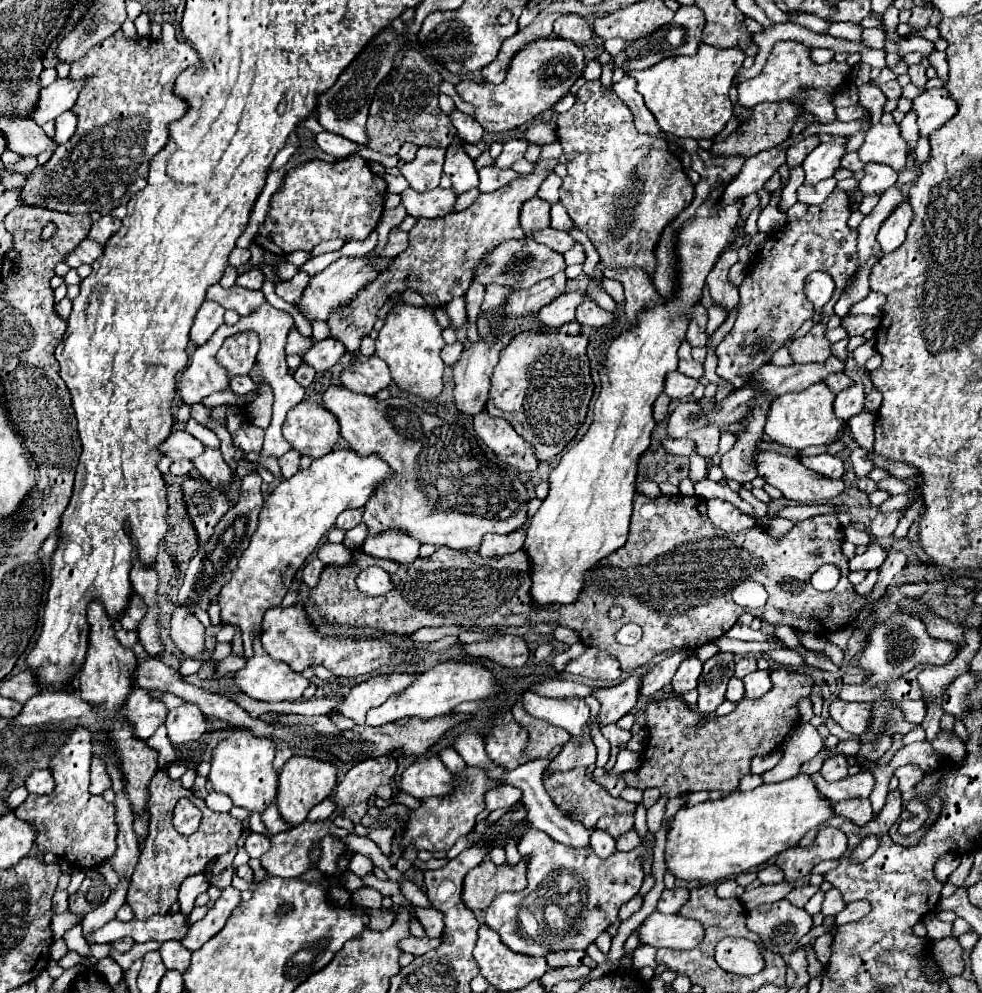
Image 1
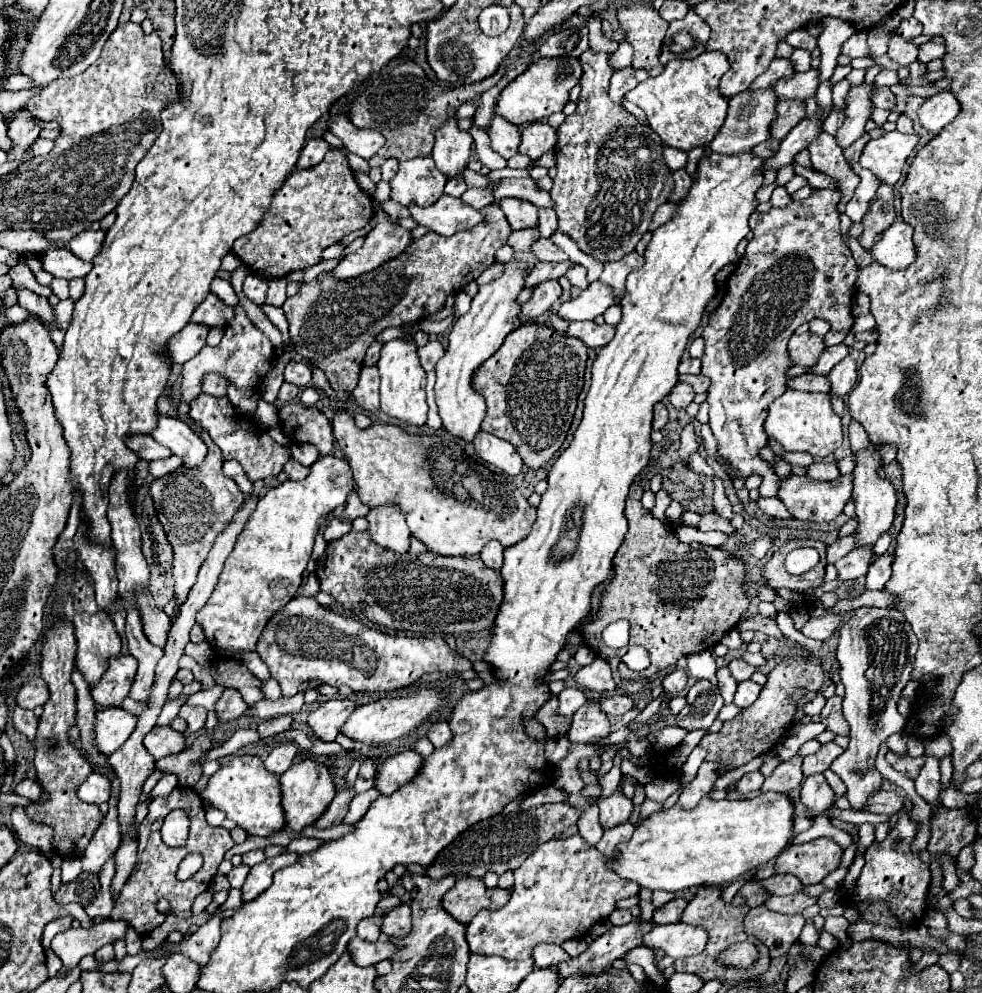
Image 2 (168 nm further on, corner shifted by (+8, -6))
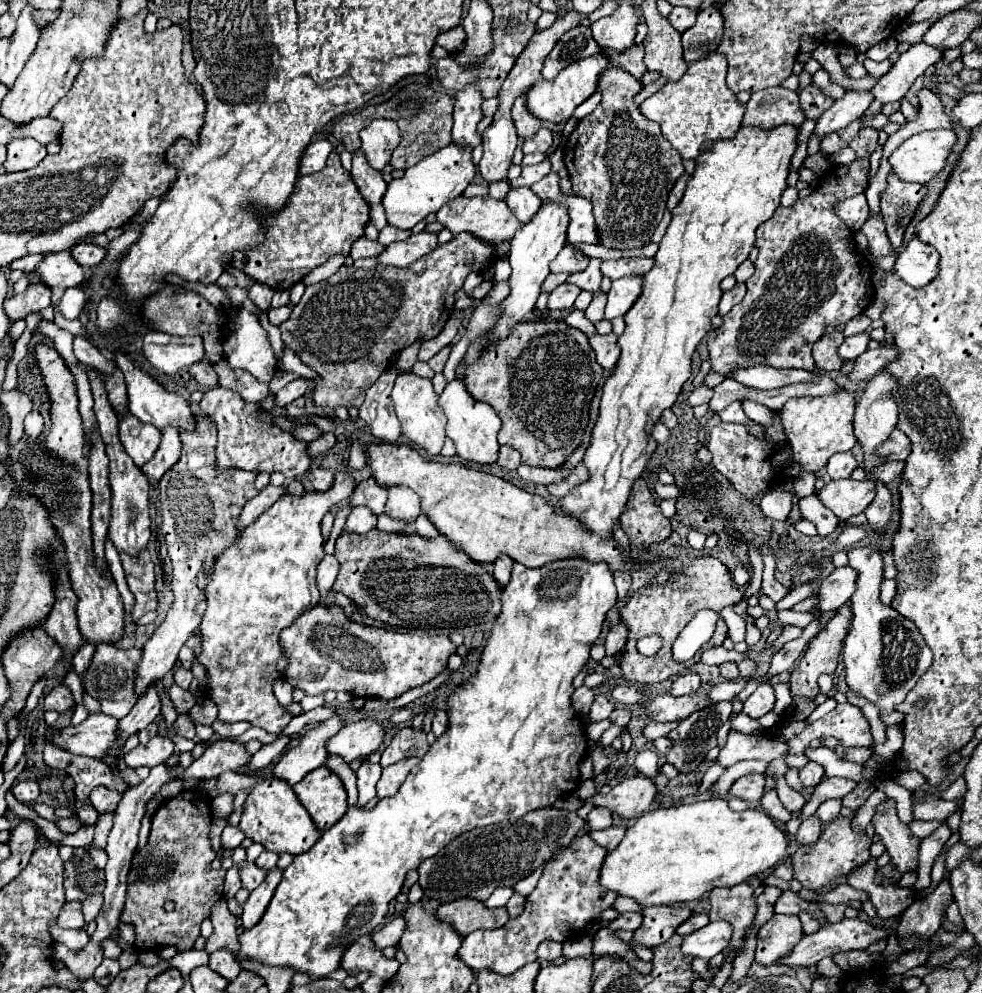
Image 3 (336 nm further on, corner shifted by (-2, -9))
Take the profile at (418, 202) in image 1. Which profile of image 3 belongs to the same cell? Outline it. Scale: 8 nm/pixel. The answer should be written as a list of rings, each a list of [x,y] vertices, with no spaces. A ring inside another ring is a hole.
[[[457,197],[453,201],[449,201],[449,205],[443,205],[437,211],[437,221],[449,229],[453,235],[459,235],[463,231],[467,233],[475,233],[475,237],[489,241],[489,243],[499,243],[503,239],[511,239],[513,233],[521,227],[521,223],[515,219],[515,215],[509,211],[505,201],[495,201],[493,197]]]

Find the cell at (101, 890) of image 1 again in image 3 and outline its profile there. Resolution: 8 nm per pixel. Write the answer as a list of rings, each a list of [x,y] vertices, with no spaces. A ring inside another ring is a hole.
[[[73,857],[65,863],[65,897],[67,901],[85,901],[89,895],[103,893],[105,873],[99,869],[91,857]]]

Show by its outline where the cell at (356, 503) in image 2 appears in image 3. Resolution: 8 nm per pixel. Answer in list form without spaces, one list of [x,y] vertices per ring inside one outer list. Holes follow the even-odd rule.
[[[371,477],[367,481],[361,481],[357,485],[357,493],[353,493],[351,497],[351,505],[357,507],[357,505],[365,505],[369,507],[375,515],[381,515],[383,513],[383,507],[385,507],[385,501],[387,501],[387,491],[381,489],[381,485],[377,485],[377,481]]]

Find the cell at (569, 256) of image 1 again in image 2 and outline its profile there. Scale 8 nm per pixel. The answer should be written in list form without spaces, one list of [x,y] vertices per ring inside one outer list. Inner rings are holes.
[[[575,264],[575,266],[567,272],[567,278],[569,278],[569,282],[571,282],[573,286],[577,286],[579,290],[587,290],[587,286],[589,286],[587,270],[585,270],[583,266],[579,266],[579,264]]]

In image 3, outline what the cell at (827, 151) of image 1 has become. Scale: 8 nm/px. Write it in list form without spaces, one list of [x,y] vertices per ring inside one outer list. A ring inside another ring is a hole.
[[[917,43],[909,51],[901,53],[899,61],[891,67],[887,75],[883,75],[875,87],[869,91],[873,95],[873,103],[863,113],[861,119],[873,119],[881,113],[881,107],[887,103],[893,103],[897,99],[903,99],[913,81],[925,73],[929,65],[939,63],[943,57],[943,51],[937,47],[931,47],[927,43]]]

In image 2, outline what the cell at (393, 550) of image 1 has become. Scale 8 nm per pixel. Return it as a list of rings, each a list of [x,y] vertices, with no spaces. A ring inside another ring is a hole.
[[[377,506],[367,514],[369,534],[379,546],[403,554],[409,550],[409,526],[399,506]]]

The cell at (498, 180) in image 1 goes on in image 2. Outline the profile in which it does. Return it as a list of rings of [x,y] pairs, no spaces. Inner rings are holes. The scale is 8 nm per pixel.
[[[505,178],[497,188],[495,188],[495,200],[501,198],[521,198],[527,200],[531,204],[535,204],[537,208],[553,208],[555,202],[551,200],[549,192],[539,190],[539,186],[533,178]]]

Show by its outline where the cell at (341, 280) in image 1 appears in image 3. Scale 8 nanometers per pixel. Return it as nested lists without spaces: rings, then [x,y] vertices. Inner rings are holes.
[[[421,231],[417,235],[411,235],[405,241],[397,241],[385,247],[385,251],[379,255],[379,265],[395,265],[395,267],[407,267],[415,263],[419,257],[431,253],[437,247],[437,235]]]

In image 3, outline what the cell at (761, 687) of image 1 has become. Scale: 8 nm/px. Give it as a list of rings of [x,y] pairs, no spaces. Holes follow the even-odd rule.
[[[763,683],[759,685],[751,695],[749,699],[743,703],[743,713],[747,713],[749,717],[757,719],[765,713],[769,713],[775,705],[775,695],[773,695],[773,687],[769,683]]]

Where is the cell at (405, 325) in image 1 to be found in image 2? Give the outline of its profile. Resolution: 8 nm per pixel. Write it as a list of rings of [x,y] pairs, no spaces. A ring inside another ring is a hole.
[[[413,338],[409,340],[391,340],[383,346],[381,358],[377,362],[381,374],[381,410],[411,426],[423,426],[427,420],[427,402],[425,402],[425,370],[419,364],[417,346]]]

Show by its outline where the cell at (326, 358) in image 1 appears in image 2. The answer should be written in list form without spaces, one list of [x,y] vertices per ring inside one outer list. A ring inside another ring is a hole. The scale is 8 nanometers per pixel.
[[[289,362],[285,366],[285,382],[305,388],[311,382],[311,370],[303,362]]]

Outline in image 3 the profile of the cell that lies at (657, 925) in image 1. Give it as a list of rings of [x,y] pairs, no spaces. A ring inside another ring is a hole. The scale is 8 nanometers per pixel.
[[[715,921],[683,937],[681,951],[687,957],[711,959],[725,949],[731,937],[731,925],[725,921]]]

